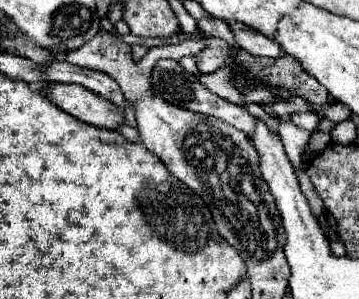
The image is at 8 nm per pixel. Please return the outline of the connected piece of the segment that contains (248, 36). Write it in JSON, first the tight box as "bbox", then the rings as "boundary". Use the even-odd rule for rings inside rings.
{"bbox":[229,22,283,58],"boundary":[[[229,22],[229,26],[237,38],[237,44],[245,52],[249,52],[253,56],[267,56],[267,58],[277,58],[283,54],[283,48],[277,42],[273,42],[271,38],[265,38],[261,32],[253,30],[241,22]]]}

